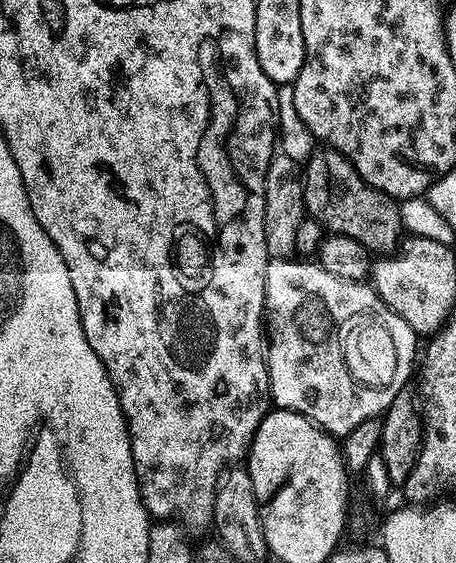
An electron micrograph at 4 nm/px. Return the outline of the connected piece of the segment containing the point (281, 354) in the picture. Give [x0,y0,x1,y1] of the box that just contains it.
[264,258,418,437]

